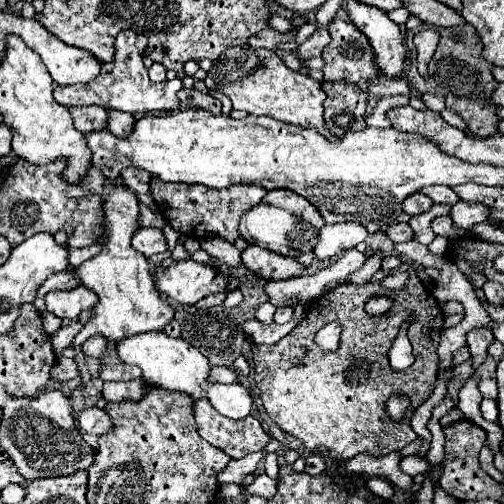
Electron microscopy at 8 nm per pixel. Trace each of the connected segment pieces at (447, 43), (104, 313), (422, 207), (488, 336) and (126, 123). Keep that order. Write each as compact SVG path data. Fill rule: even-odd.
M465 24L465 28L443 28L437 52L435 52L435 56L429 62L429 76L423 78L417 72L415 48L413 48L413 42L411 42L413 34L423 30L423 28L425 26L421 26L417 30L409 30L405 34L405 44L407 44L407 50L409 50L409 70L407 70L409 88L417 90L419 94L427 94L429 92L429 94L443 96L445 102L447 102L447 110L457 112L465 120L467 128L475 136L487 138L487 136L497 134L497 126L499 126L501 118L497 116L497 106L493 106L491 96L493 96L493 90L497 88L499 82L491 74L493 64L483 60L483 56L481 56L483 44L481 44L481 38L479 38L477 30L471 24ZM453 36L461 36L461 40L455 40Z
M113 184L111 192L109 192L109 196L107 196L107 200L103 204L103 214L105 214L105 220L103 220L103 234L101 234L101 252L97 256L85 260L73 272L75 278L79 278L83 286L91 288L99 296L99 302L93 308L91 320L73 338L73 346L81 346L85 342L85 338L89 338L91 334L101 334L107 340L119 342L119 340L123 340L127 336L135 336L135 334L141 334L141 332L163 330L163 326L173 320L173 308L167 302L163 302L161 294L157 292L157 288L153 284L153 278L149 274L147 258L143 254L139 254L137 250L133 250L133 246L131 246L133 234L141 228L139 226L139 198L137 198L137 194L133 194L133 190L127 190L125 184Z
M411 194L409 198L405 198L405 202L403 202L403 212L407 212L409 216L413 216L413 214L421 214L421 212L425 212L425 210L429 210L433 206L433 200L431 198L427 198L425 194Z
M475 328L467 334L467 346L469 346L471 358L473 358L473 370L477 370L489 356L487 348L491 342L493 342L493 334L487 328Z
M107 110L107 114L109 114L109 130L115 136L123 138L131 132L131 124L135 122L135 118L131 114L125 114L123 110Z

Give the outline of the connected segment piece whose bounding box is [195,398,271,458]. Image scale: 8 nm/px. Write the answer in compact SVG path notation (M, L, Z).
M207 398L195 402L195 422L199 436L227 452L231 458L243 458L251 452L259 452L271 440L255 416L229 420L213 410Z

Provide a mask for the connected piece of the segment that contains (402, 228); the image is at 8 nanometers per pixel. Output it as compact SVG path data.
M399 222L399 224L389 226L385 234L391 238L391 242L405 242L411 238L411 226L405 222Z

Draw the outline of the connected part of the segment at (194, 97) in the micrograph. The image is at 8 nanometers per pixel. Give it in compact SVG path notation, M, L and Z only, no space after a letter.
M183 88L183 90L179 90L177 96L179 96L183 108L203 108L203 110L209 110L211 114L221 114L221 100L201 94L195 88L191 88L191 90Z

